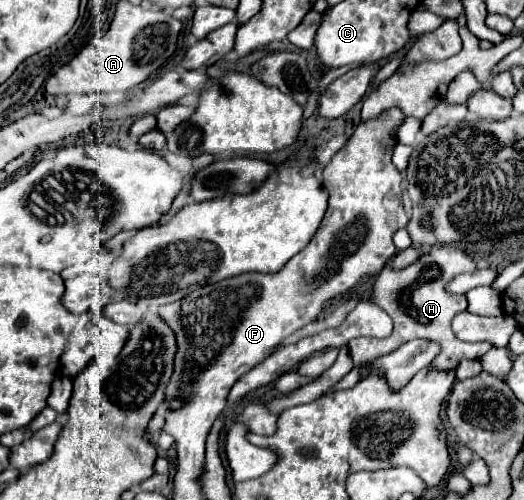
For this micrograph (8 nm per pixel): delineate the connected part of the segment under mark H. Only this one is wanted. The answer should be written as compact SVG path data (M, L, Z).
M433 246L427 250L417 262L411 266L395 272L391 266L385 266L375 282L371 300L377 302L391 318L393 318L393 332L387 338L357 338L349 344L349 354L355 362L355 366L369 364L377 356L393 352L401 344L413 340L413 338L429 338L441 344L441 353L428 366L430 369L453 370L459 364L459 360L469 358L477 360L481 358L491 344L489 342L461 342L451 330L451 320L455 314L467 310L467 298L463 294L451 294L445 290L445 286L463 272L475 272L475 262L459 248L455 246Z

